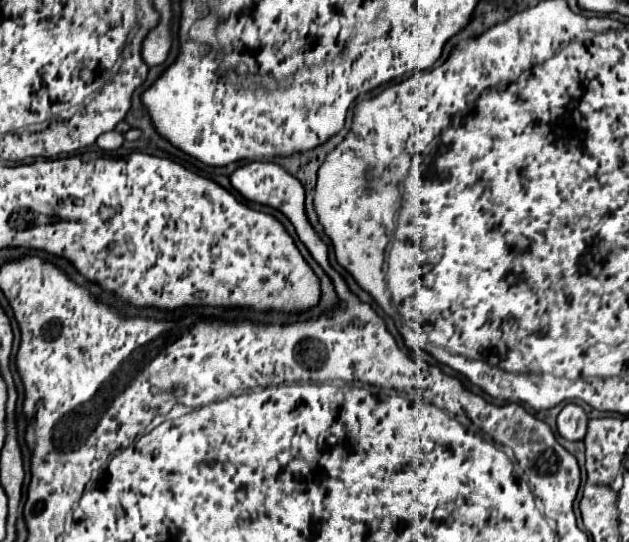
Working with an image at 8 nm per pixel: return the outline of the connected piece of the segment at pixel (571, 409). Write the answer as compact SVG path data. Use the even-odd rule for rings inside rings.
M568 403L562 407L558 415L558 433L568 441L580 441L586 435L588 417L584 409L576 403Z

